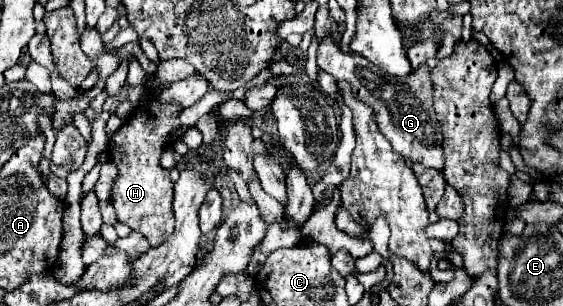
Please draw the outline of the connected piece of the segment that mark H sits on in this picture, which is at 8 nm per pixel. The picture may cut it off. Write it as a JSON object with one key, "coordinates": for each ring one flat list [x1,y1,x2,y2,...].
{"coordinates":[[152,87,146,91,140,107,132,111,126,125,122,125,122,129,116,131,108,143,108,155,112,153,112,163,116,163,120,171,120,177,112,187,110,199,116,209,118,221,134,231,140,231,150,241,150,247,158,247,174,231,174,185,168,169,160,165,160,155,162,149,168,145,172,131,180,127,176,119,178,113,180,109,176,109,176,105,158,103,158,87]]}

